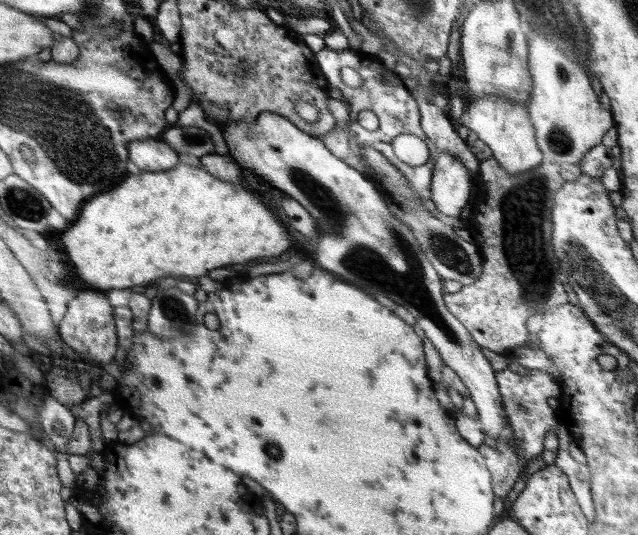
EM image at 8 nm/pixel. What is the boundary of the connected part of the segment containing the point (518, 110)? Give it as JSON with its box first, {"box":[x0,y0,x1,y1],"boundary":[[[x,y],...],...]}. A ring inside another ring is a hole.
{"box":[459,95,542,175],"boundary":[[[501,95],[477,97],[466,111],[461,113],[459,123],[475,131],[493,153],[493,158],[510,175],[531,170],[542,164],[542,152],[535,140],[535,131],[529,118],[527,104],[519,105]],[[461,118],[461,119],[460,119]]]}

